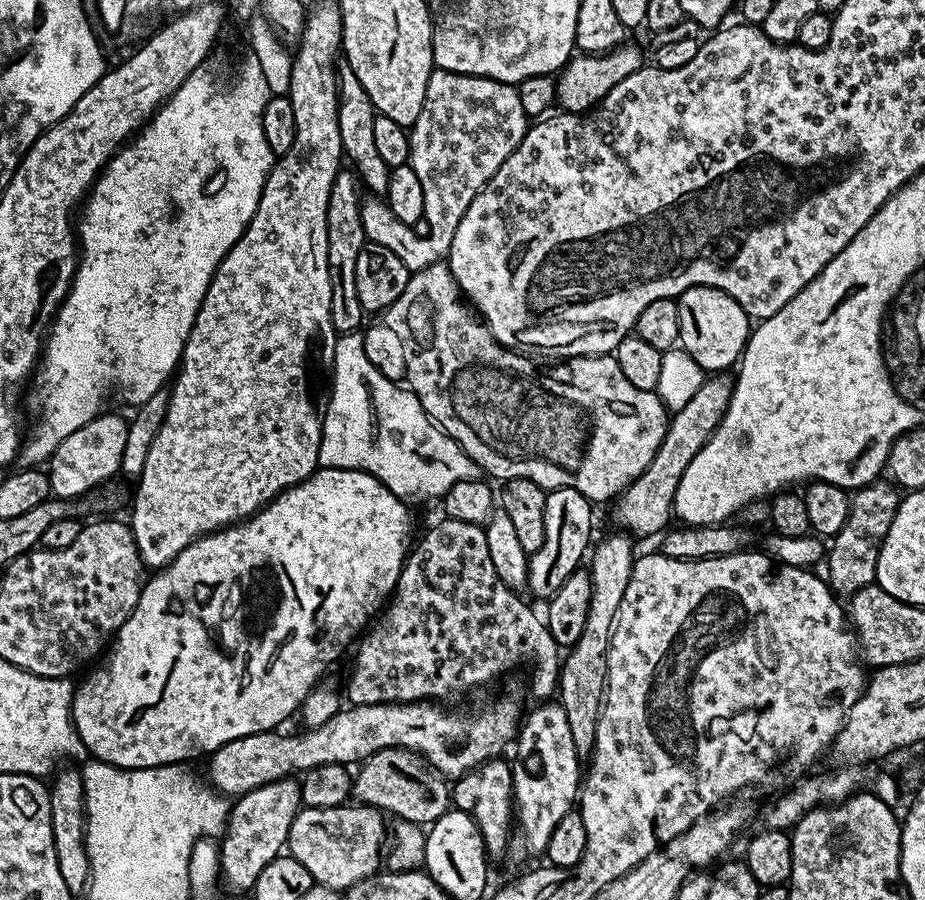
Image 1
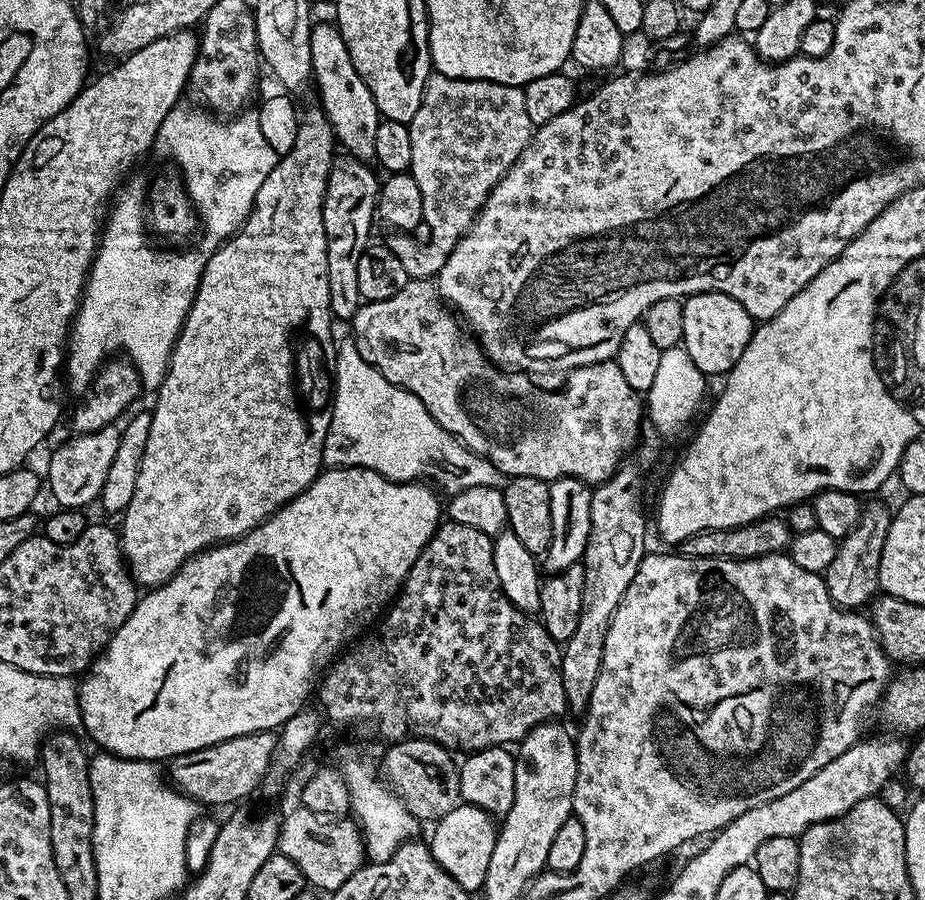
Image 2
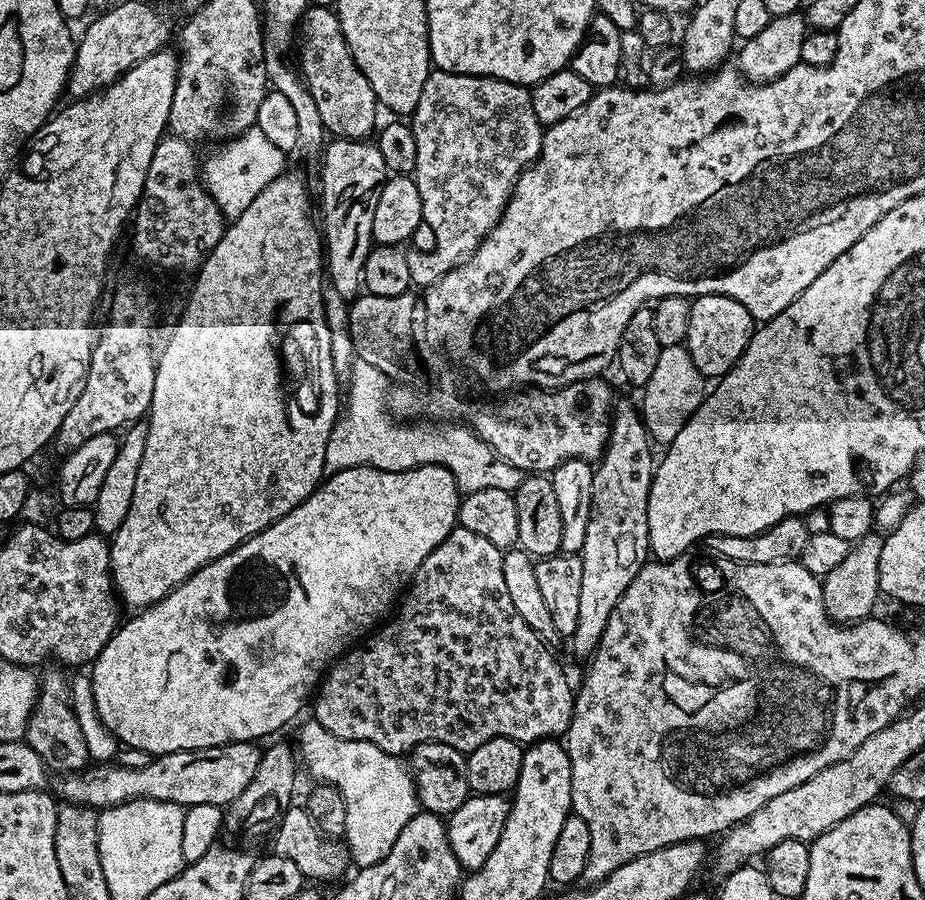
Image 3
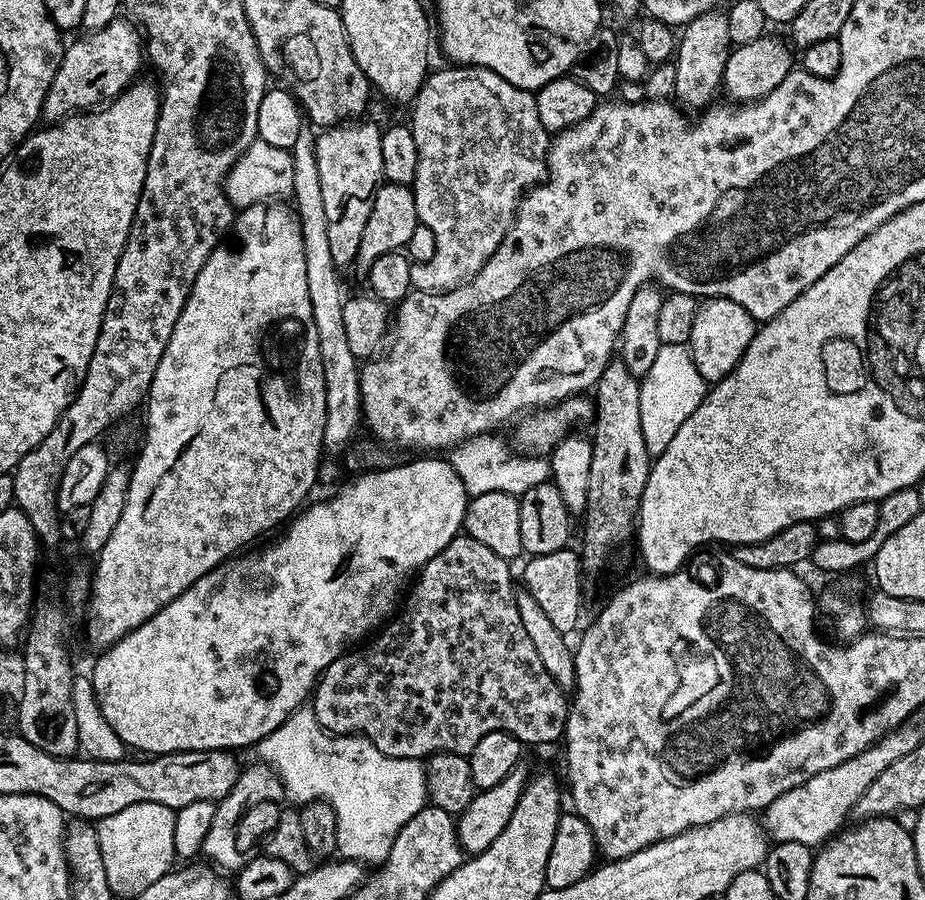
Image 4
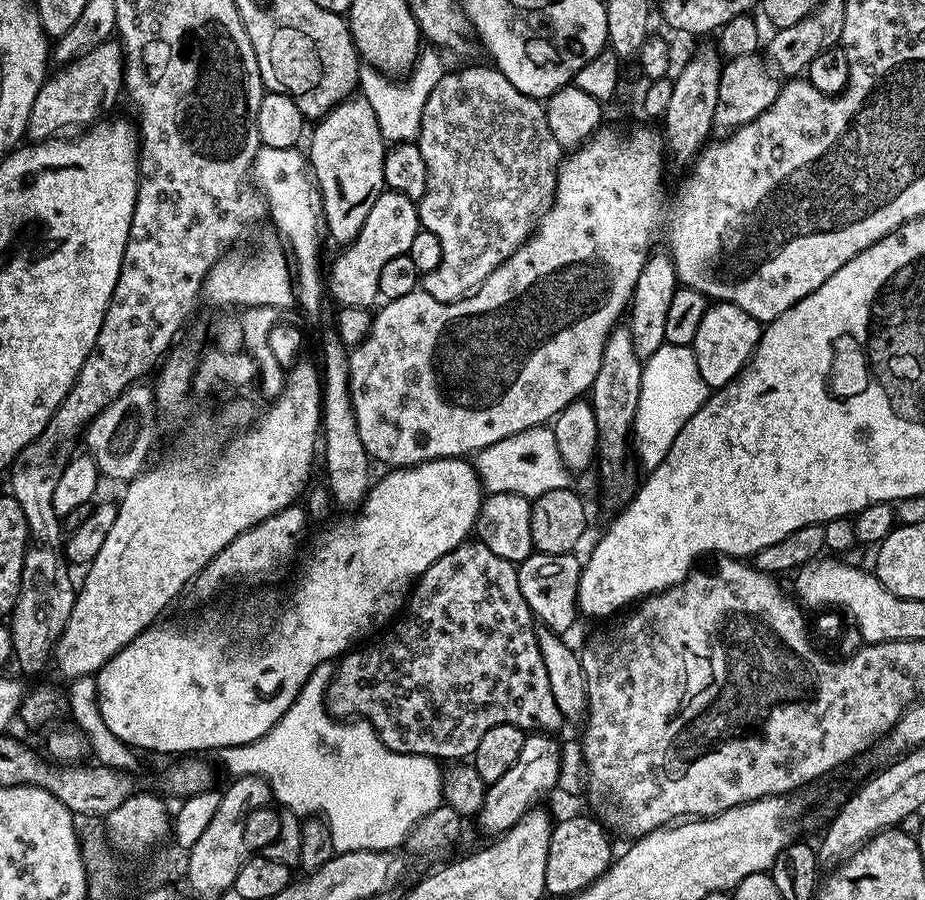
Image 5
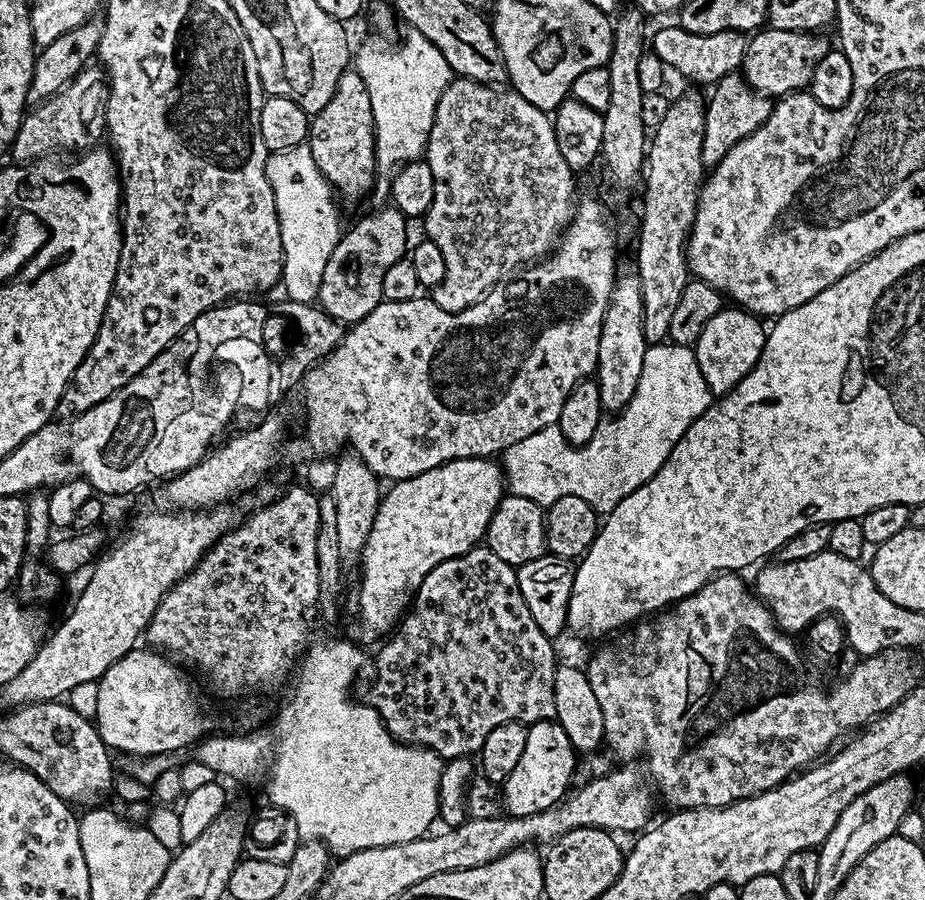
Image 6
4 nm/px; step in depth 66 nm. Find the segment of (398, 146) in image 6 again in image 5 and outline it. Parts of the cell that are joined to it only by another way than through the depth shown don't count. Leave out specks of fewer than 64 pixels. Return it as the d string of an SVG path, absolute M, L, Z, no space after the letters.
M424 50L417 56L412 71L407 73L405 84L396 78L389 78L385 73L378 72L374 68L361 67L360 79L368 80L366 95L368 101L376 108L378 126L382 130L385 141L388 142L412 142L420 135L420 123L422 122L422 110L426 106L426 100L430 98L430 90L438 86L438 82L444 76L446 65L440 61L441 53L436 50Z

